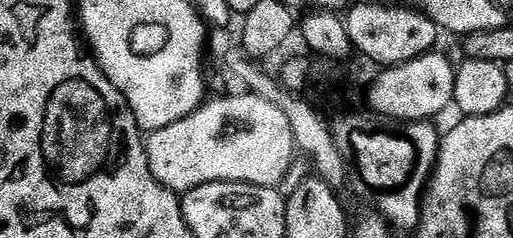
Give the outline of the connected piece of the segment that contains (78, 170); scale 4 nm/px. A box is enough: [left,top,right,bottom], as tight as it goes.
[36,77,119,189]

